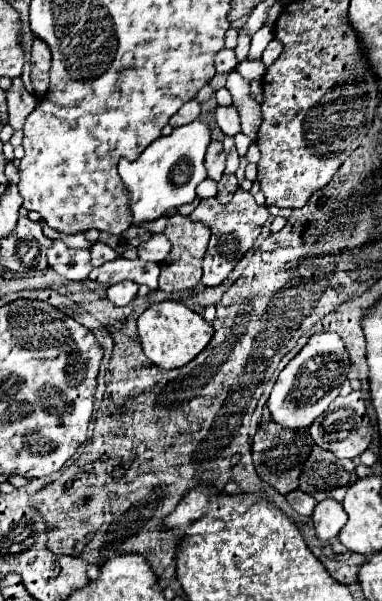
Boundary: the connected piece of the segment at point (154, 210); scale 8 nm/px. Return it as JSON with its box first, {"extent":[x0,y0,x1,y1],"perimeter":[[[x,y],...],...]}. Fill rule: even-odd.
{"extent":[119,120,211,226],"perimeter":[[[195,120],[191,124],[175,128],[169,136],[161,136],[151,142],[135,162],[129,162],[125,158],[119,160],[119,176],[131,194],[131,212],[135,226],[157,220],[165,214],[165,210],[195,200],[197,184],[207,178],[203,158],[209,142],[211,128],[205,122]]]}

